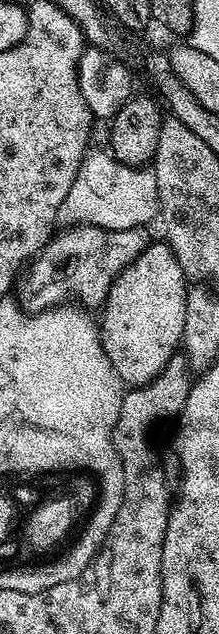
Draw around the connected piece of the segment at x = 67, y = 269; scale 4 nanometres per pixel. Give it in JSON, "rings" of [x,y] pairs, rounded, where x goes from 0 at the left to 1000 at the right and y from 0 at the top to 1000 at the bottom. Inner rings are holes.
{"rings":[[[320,355],[283,363],[301,364],[269,363],[233,374],[114,423],[91,483],[123,494],[233,491],[315,478],[393,487],[461,486],[539,432],[662,393],[676,382],[648,358],[479,364],[452,358]]]}

